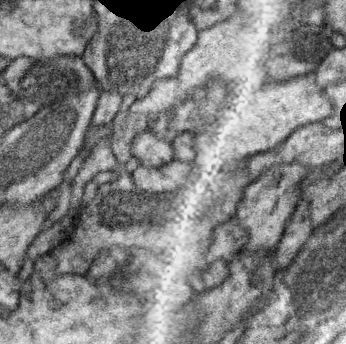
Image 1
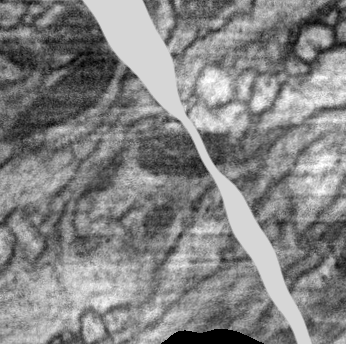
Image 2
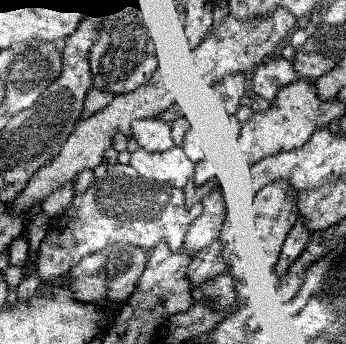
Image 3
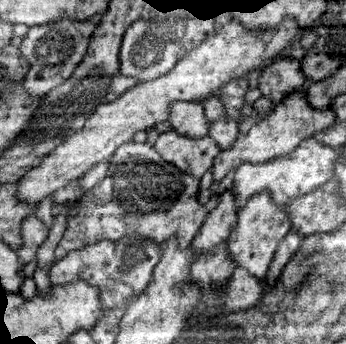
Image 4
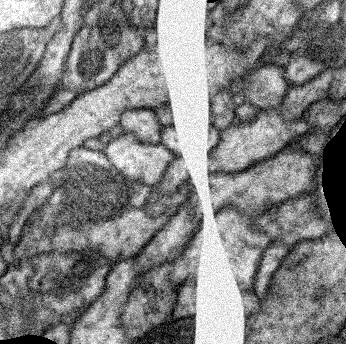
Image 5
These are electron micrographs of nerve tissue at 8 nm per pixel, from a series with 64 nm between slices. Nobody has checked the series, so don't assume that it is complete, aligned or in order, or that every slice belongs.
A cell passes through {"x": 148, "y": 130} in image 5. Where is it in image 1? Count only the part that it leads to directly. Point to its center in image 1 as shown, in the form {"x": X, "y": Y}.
{"x": 153, "y": 154}

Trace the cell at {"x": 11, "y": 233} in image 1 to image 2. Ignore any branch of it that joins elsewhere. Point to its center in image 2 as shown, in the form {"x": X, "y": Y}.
{"x": 31, "y": 180}

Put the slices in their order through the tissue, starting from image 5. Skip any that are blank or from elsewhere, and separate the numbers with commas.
5, 4, 3, 2, 1

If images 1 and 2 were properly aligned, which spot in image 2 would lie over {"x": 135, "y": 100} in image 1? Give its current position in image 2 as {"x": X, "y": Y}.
{"x": 210, "y": 31}

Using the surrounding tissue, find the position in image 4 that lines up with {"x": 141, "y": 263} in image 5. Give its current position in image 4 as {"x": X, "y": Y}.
{"x": 187, "y": 256}

